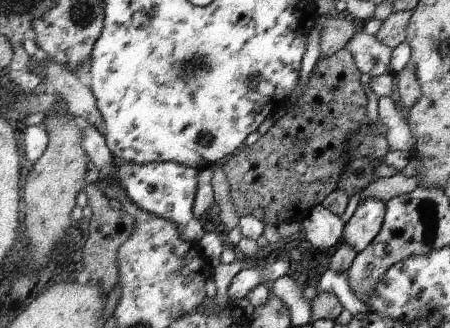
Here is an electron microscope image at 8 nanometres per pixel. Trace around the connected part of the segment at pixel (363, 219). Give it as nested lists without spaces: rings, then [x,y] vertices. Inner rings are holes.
[[[376,199],[360,202],[344,226],[342,242],[353,247],[356,253],[361,253],[380,234],[385,214],[387,214],[385,202]]]

